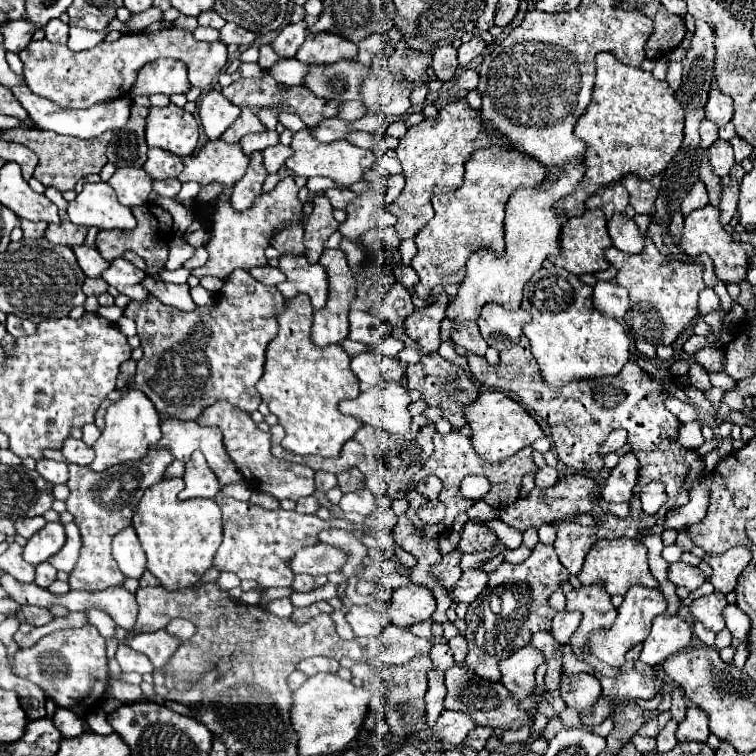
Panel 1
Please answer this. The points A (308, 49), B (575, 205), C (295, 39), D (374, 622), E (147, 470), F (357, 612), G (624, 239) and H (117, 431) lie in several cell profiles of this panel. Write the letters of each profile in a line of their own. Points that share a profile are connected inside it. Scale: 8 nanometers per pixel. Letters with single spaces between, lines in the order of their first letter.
A
B
C
D F
E
G
H

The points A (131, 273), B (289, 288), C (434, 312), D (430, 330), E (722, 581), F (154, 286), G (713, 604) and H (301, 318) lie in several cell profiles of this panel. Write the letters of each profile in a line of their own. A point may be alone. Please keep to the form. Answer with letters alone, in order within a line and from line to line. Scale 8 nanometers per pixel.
A
B
C D
E
F
G
H

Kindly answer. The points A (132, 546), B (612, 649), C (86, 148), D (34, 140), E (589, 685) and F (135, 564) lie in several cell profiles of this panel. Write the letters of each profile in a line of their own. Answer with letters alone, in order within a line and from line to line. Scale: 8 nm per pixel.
A F
B
C D
E

